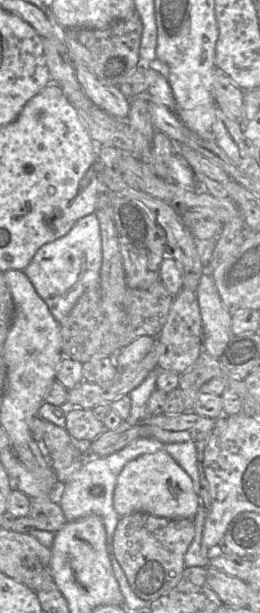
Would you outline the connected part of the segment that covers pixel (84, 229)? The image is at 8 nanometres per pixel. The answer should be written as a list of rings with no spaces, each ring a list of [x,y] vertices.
[[[96,214],[79,219],[64,236],[42,245],[23,269],[53,317],[61,323],[86,290],[98,287],[102,265],[102,239]]]

